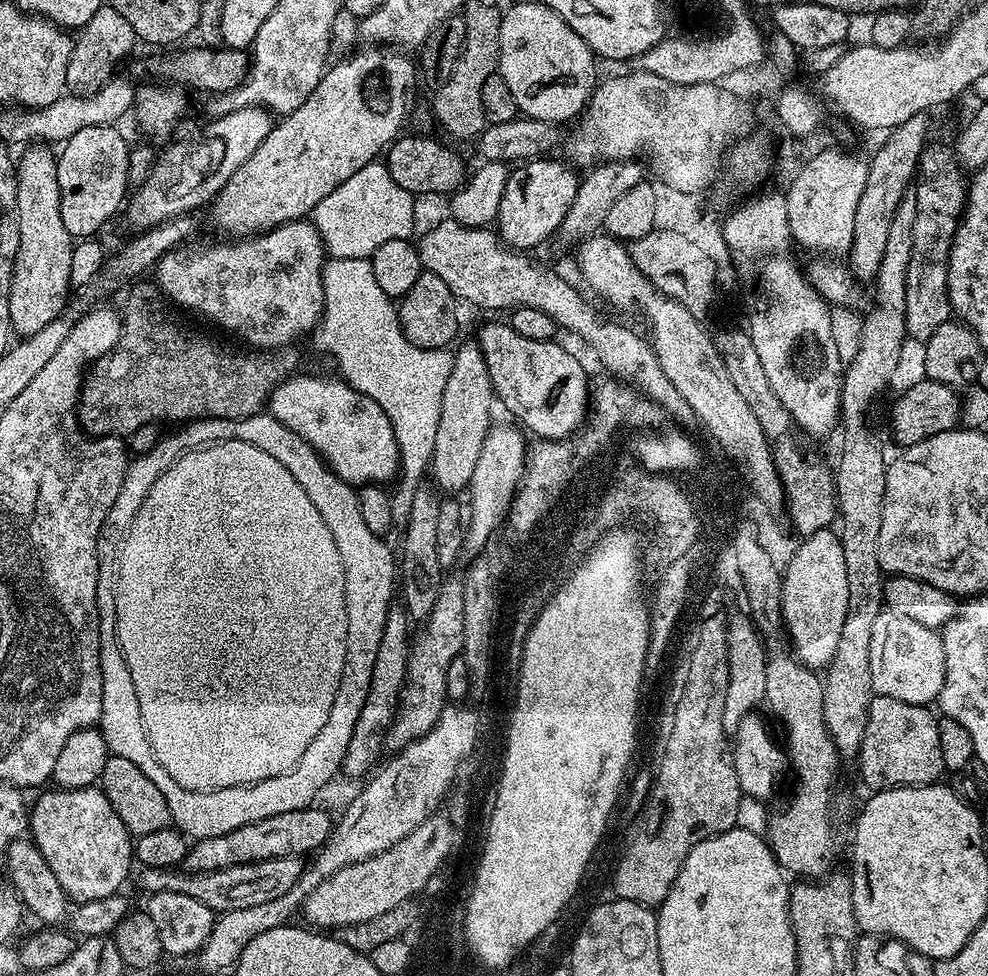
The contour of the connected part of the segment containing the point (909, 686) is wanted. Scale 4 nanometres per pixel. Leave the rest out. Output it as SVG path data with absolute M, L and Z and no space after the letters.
M884 609L873 623L870 678L875 695L898 698L898 702L931 705L931 700L933 703L939 697L946 678L943 635L935 628L914 622L914 618Z

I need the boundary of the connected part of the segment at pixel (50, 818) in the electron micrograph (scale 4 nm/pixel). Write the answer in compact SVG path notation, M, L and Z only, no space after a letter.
M52 786L44 791L30 804L30 839L42 854L42 858L46 858L46 866L54 870L54 878L58 878L58 886L62 886L69 901L90 902L94 898L106 898L110 894L120 892L128 871L129 876L133 871L134 840L126 826L122 826L122 818L114 814L110 798L106 798L106 794L96 786L80 789Z

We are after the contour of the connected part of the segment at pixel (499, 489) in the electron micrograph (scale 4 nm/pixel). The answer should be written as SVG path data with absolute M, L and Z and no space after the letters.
M511 423L499 424L488 429L486 442L482 442L482 454L478 454L474 474L466 489L466 544L469 549L483 549L493 539L491 536L497 535L498 529L505 523L504 515L506 518L513 507L513 500L524 478L525 433Z

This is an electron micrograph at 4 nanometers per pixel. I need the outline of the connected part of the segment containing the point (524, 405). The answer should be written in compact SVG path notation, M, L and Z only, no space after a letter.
M504 322L482 325L478 343L486 370L490 370L495 399L517 425L542 440L563 440L584 424L590 401L588 376L579 358L571 356L555 339L522 338L512 330L511 323Z

